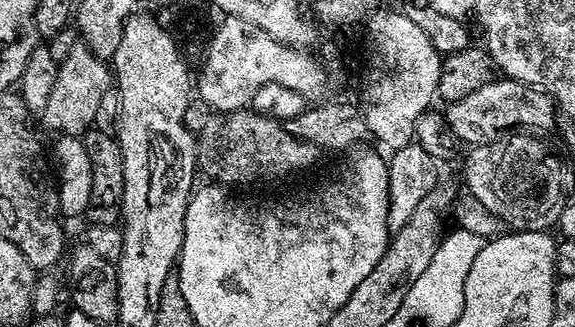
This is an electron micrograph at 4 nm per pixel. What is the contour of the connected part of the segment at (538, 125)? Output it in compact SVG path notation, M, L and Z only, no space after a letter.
M496 78L483 84L482 87L470 92L468 96L458 101L447 103L444 110L447 124L452 134L461 142L468 142L467 145L480 145L490 142L493 138L499 137L502 133L512 129L527 130L536 134L546 134L546 131L555 129L556 107L550 94L533 86L526 86L521 82L512 79Z

